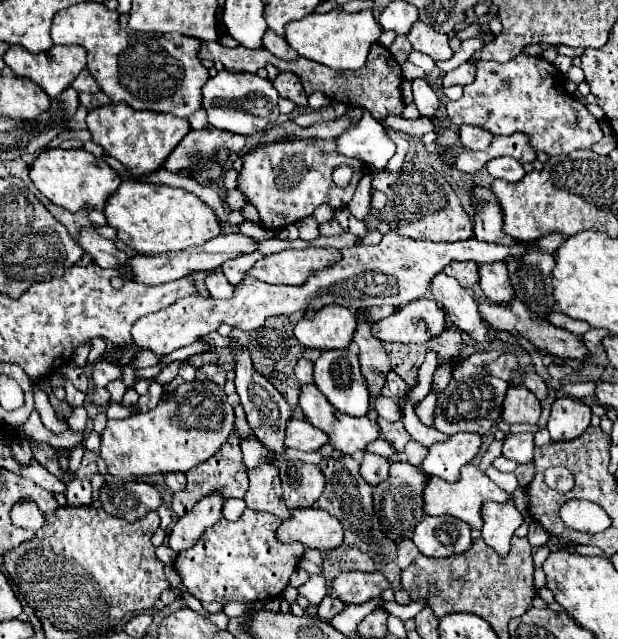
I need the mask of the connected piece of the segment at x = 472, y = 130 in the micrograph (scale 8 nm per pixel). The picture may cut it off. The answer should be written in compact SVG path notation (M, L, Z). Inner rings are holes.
M461 126L459 134L461 134L461 144L467 150L487 150L493 138L487 130L479 130L475 126Z

